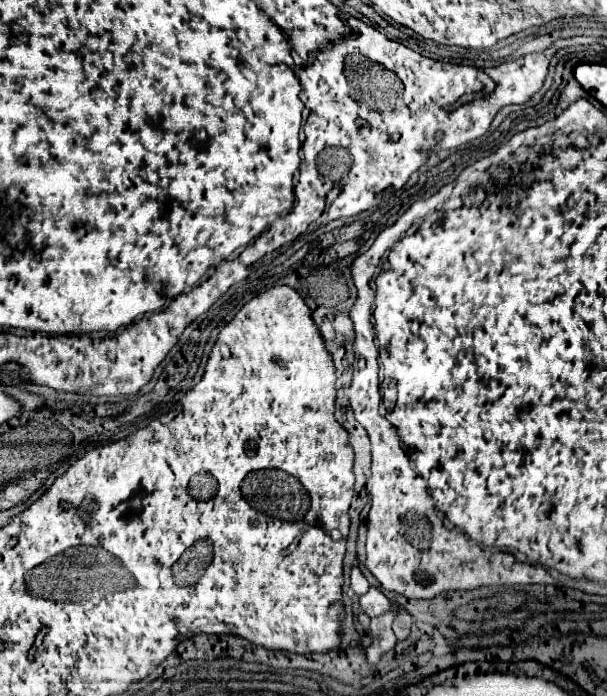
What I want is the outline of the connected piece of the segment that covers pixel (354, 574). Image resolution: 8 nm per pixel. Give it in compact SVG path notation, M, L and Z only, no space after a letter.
M354 566L352 572L350 572L350 588L352 588L354 594L358 594L358 596L362 596L362 594L366 594L366 592L370 590L368 580L364 578L364 574L360 572L358 566Z

